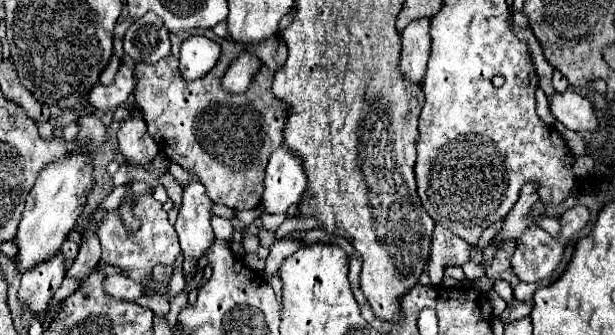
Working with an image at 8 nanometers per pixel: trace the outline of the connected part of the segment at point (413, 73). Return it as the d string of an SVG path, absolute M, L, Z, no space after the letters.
M429 18L415 20L403 30L403 50L401 50L399 70L405 82L421 84L427 70L429 46L431 46Z

